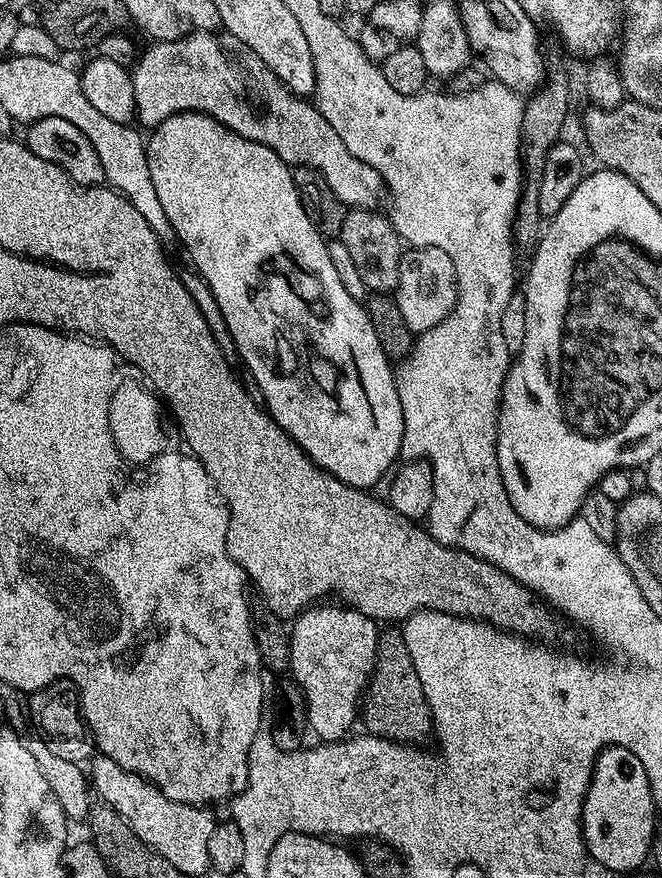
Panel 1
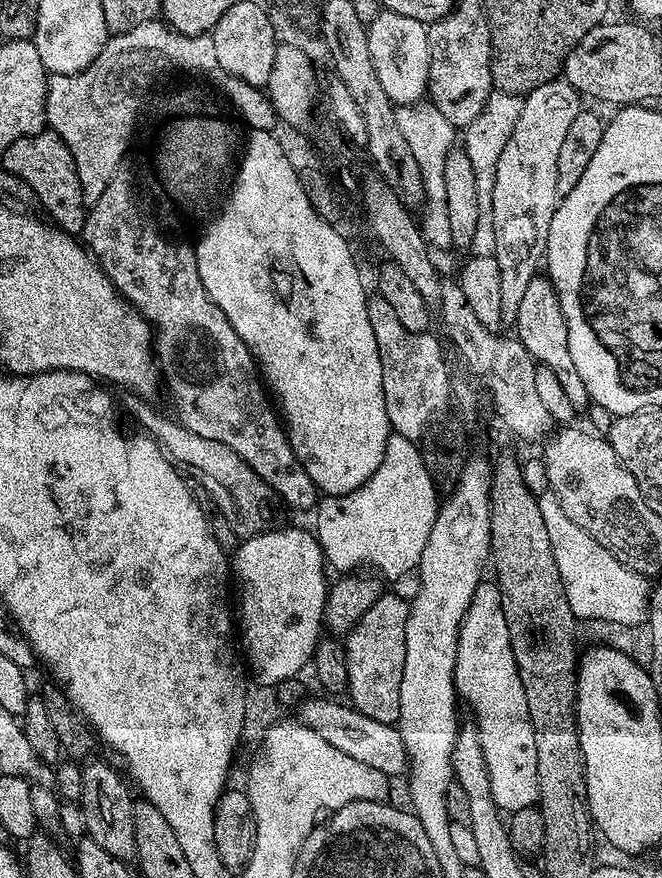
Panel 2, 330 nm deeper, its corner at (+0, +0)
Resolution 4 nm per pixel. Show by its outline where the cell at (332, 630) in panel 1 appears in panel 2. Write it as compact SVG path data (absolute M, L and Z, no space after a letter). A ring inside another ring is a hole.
M381 594L346 637L346 696L351 707L366 714L366 718L374 718L374 722L395 725L400 718L398 694L402 690L402 666L406 666L406 618L409 607L407 599Z

